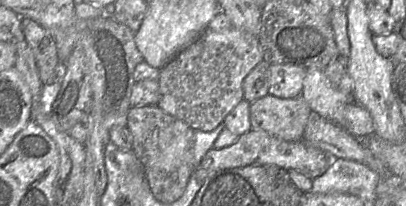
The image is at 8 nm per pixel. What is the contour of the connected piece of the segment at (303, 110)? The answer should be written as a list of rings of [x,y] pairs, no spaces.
[[[267,95],[250,103],[250,123],[252,129],[265,131],[279,139],[291,142],[300,141],[303,139],[304,130],[312,112],[301,96],[284,99]]]

